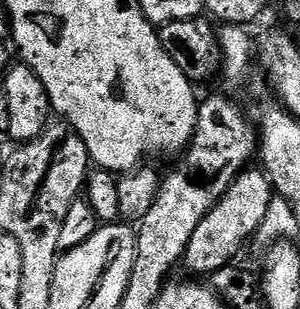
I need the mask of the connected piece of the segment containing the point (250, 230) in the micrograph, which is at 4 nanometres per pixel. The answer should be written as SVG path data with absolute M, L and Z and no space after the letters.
M245 170L237 176L236 180L228 187L228 192L206 214L206 218L194 230L194 238L190 238L188 248L184 252L183 267L197 272L205 278L213 273L231 265L239 254L244 239L255 237L266 217L267 207L274 195L274 189L265 173L257 170Z

